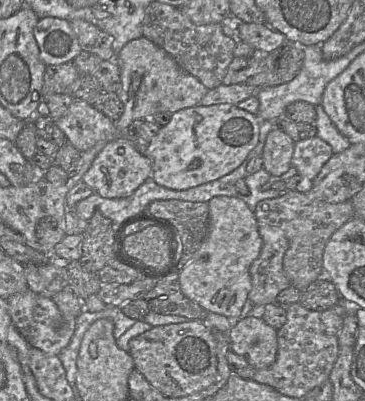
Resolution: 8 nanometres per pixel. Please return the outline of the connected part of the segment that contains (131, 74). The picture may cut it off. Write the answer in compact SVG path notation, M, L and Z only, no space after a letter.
M144 36L129 41L115 56L115 60L121 75L118 96L124 105L124 111L115 121L115 126L121 133L126 133L129 125L137 119L153 119L156 113L175 113L199 105L209 91L165 50Z

